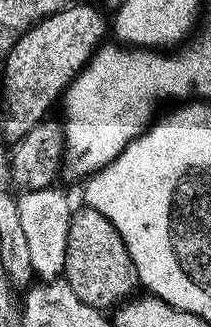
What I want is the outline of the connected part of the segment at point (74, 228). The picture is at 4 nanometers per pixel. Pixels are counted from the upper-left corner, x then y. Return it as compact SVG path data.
M83 205L80 208L71 213L62 278L85 305L100 309L118 308L124 300L136 294L135 287L140 286L139 274L135 272L129 249L125 241L121 241L121 233L117 233L113 221L92 207Z

